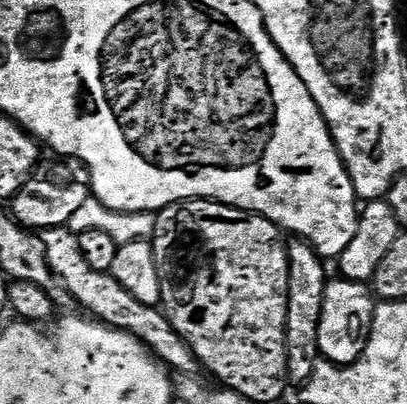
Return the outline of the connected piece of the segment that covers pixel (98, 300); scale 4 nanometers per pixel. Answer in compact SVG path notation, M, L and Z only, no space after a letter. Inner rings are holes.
M69 227L47 228L41 233L40 239L45 246L50 268L65 285L69 297L75 299L85 313L93 319L102 321L109 328L119 328L121 332L145 340L160 357L162 363L175 373L196 376L203 371L196 354L188 346L188 342L174 329L161 307L140 302L140 298L132 298L132 294L128 294L128 290L124 290L124 286L120 286L120 282L116 282L110 273L93 270L85 261L84 254L80 252L77 233L70 231Z

